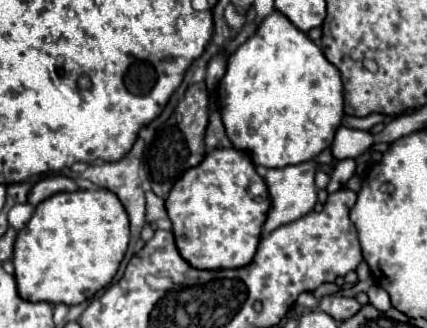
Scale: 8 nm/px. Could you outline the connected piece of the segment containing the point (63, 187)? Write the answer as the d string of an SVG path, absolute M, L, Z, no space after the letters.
M51 176L51 178L43 178L39 180L31 192L29 192L29 204L31 206L37 206L39 202L47 200L49 196L57 194L57 192L75 192L77 190L77 184L71 180L71 178L65 178L65 176Z

